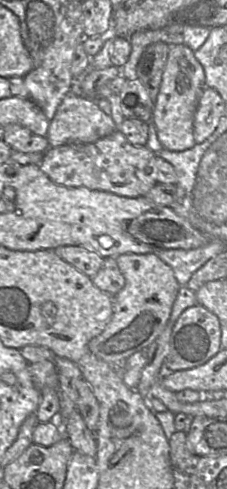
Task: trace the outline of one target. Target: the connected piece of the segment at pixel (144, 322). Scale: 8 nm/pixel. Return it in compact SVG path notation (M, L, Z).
M127 253L115 258L125 278L125 286L113 297L111 320L88 346L97 358L113 366L121 366L132 354L146 350L164 330L180 285L173 269L155 253Z

